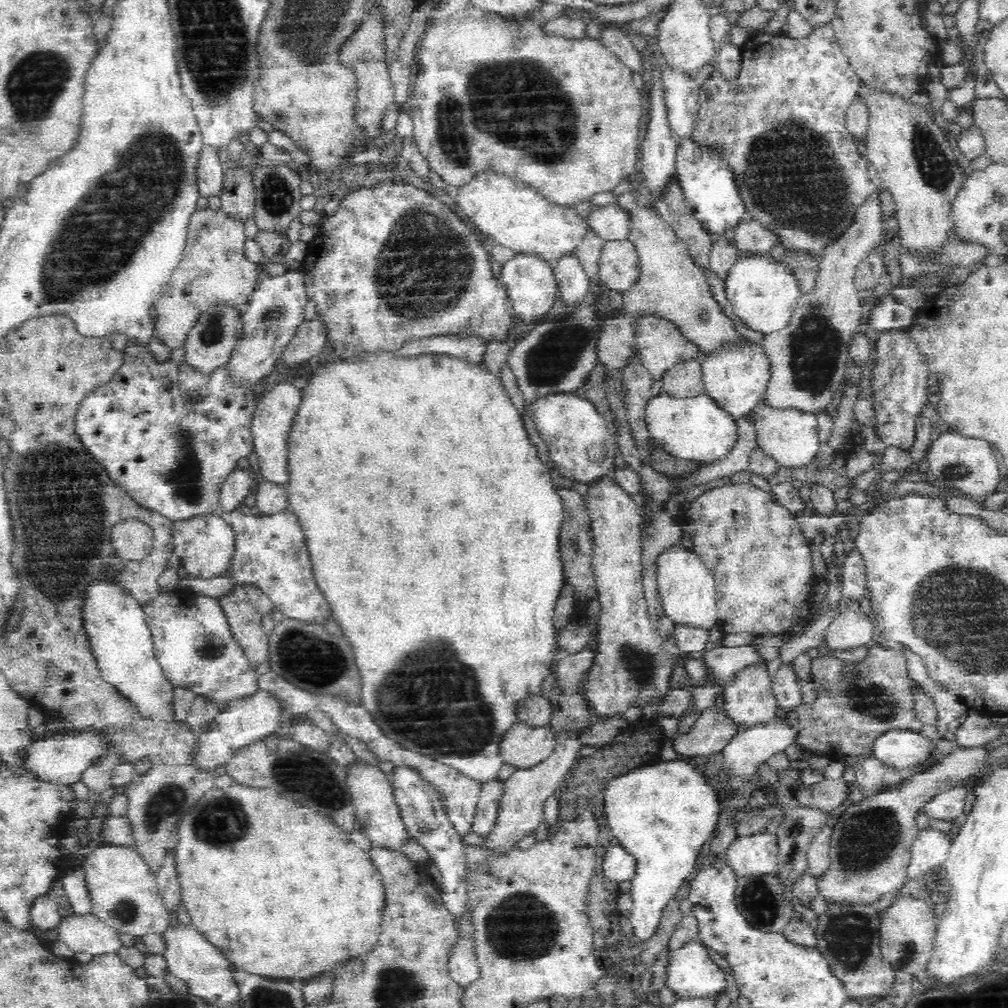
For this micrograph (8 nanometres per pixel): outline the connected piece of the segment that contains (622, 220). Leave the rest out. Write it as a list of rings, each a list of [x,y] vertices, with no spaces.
[[[616,202],[606,206],[590,207],[587,227],[594,229],[605,241],[626,238],[629,227],[628,213]]]

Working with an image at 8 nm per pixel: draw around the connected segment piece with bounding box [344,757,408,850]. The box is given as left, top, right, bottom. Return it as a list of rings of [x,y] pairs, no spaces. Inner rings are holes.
[[[358,757],[352,758],[352,762],[344,767],[344,772],[346,786],[352,797],[355,820],[361,822],[359,830],[371,839],[372,846],[388,846],[399,850],[408,834],[400,816],[392,786],[388,781],[388,775],[383,773],[376,764],[364,763]]]

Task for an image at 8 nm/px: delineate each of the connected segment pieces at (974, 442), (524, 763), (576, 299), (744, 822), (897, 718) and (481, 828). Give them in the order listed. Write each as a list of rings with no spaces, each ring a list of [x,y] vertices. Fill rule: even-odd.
[[[954,431],[940,434],[928,446],[929,476],[943,491],[957,494],[976,502],[984,502],[985,498],[995,493],[1001,481],[998,471],[998,460],[990,444],[981,438],[972,438]]]
[[[513,723],[500,738],[498,757],[502,759],[502,764],[510,764],[518,769],[532,768],[554,752],[557,737],[558,734],[548,725]]]
[[[564,252],[555,260],[553,271],[559,294],[565,305],[580,305],[588,292],[588,275],[581,260],[573,252]]]
[[[766,806],[763,809],[752,809],[738,817],[734,826],[735,836],[743,837],[754,832],[776,832],[776,826],[780,822],[778,806]]]
[[[879,644],[867,645],[866,657],[859,662],[840,662],[840,676],[834,682],[822,682],[818,688],[818,697],[812,702],[802,702],[787,711],[786,723],[794,729],[792,742],[802,746],[810,753],[822,752],[830,758],[847,758],[871,753],[875,740],[888,730],[908,729],[921,731],[923,722],[912,708],[910,698],[910,679],[906,676],[904,655],[898,650],[881,647]]]
[[[493,780],[481,785],[480,794],[476,798],[474,816],[470,822],[470,832],[480,836],[488,834],[496,824],[496,810],[500,800],[500,780]]]

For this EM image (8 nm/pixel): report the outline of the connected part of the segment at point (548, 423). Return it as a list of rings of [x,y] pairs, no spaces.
[[[576,392],[558,393],[540,396],[530,405],[535,427],[548,446],[549,461],[560,476],[590,484],[614,469],[617,440],[593,401],[583,399]]]

